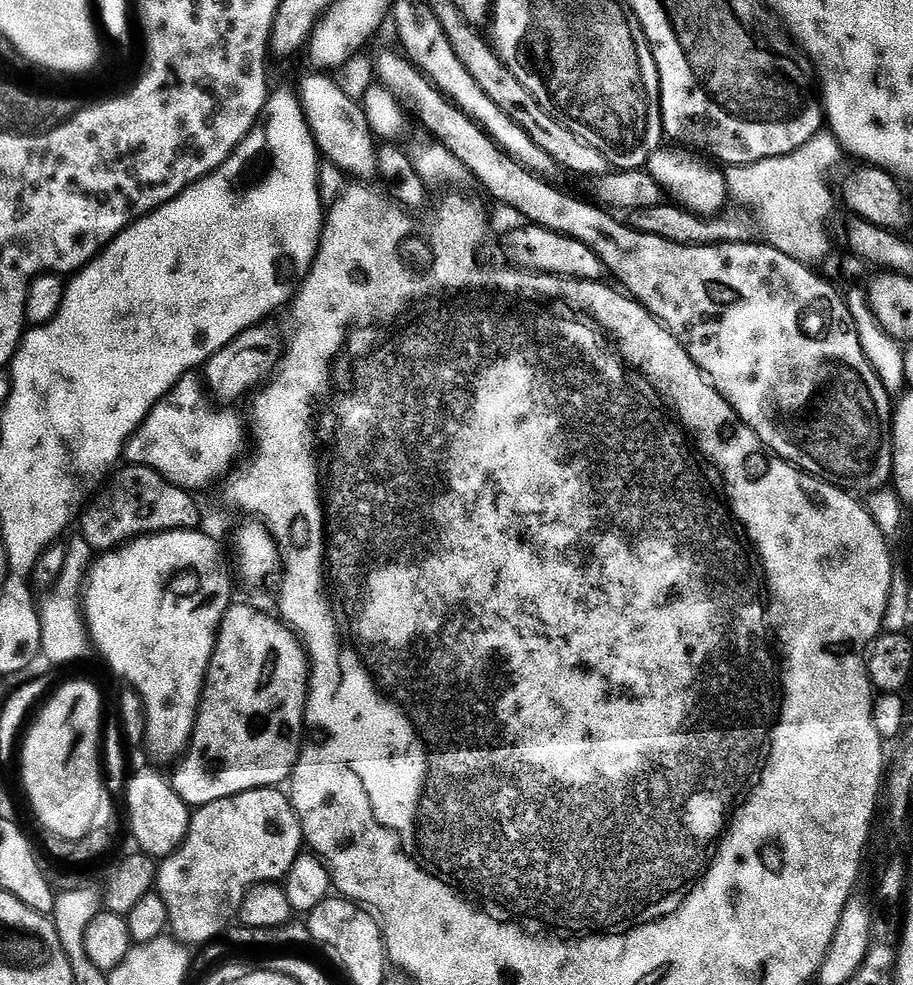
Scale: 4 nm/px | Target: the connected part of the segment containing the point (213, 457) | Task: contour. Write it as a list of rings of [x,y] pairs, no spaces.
[[[199,375],[183,376],[168,395],[153,406],[139,430],[128,441],[127,463],[153,468],[171,484],[189,490],[204,488],[216,479],[219,481],[228,474],[228,470],[230,472],[233,469],[246,448],[245,425],[243,428],[239,418],[232,412],[235,411],[214,406],[206,395],[205,385]]]

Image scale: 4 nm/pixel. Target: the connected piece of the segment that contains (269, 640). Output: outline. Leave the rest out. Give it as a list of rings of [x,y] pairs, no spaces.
[[[233,603],[221,634],[217,637],[216,653],[212,656],[196,728],[183,753],[184,761],[177,766],[176,773],[170,776],[176,793],[193,809],[255,788],[283,785],[283,780],[285,783],[296,769],[306,743],[310,661],[301,637],[273,616],[267,616],[248,604]]]

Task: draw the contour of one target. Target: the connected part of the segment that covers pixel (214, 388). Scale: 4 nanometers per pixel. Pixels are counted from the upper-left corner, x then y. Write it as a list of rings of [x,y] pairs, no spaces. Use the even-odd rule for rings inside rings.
[[[268,326],[247,328],[234,342],[222,346],[218,354],[208,359],[203,365],[202,380],[210,393],[211,399],[220,406],[236,406],[240,399],[249,392],[255,393],[277,371],[282,359],[282,340],[275,336]]]

